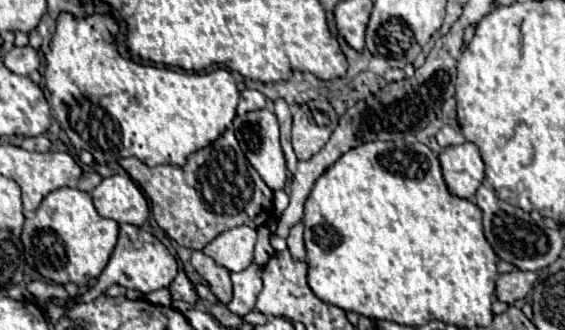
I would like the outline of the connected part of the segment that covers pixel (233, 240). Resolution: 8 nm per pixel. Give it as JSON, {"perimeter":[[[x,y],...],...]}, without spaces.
{"perimeter":[[[236,226],[220,232],[212,242],[208,242],[202,252],[210,256],[218,266],[230,272],[242,272],[252,264],[256,244],[256,230],[250,226]]]}

